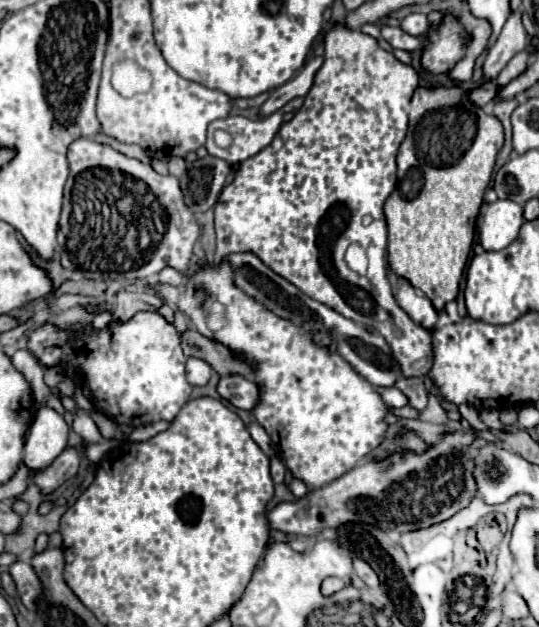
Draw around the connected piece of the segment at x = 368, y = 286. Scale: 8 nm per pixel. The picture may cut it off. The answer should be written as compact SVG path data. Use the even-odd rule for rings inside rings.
M335 26L325 36L325 64L319 68L303 106L289 122L281 124L269 146L239 164L235 178L223 188L219 202L215 204L217 248L213 264L219 264L231 252L255 252L273 272L287 278L307 296L361 326L373 326L379 330L391 346L405 378L423 378L429 372L433 364L431 332L415 328L413 320L393 298L391 282L383 264L387 248L383 204L397 184L395 156L407 132L409 102L417 86L417 70L383 50L375 38L359 30ZM349 244L359 244L367 252L369 268L363 276L353 272L343 258ZM399 322L403 322L403 334L391 334L387 328L397 326Z

